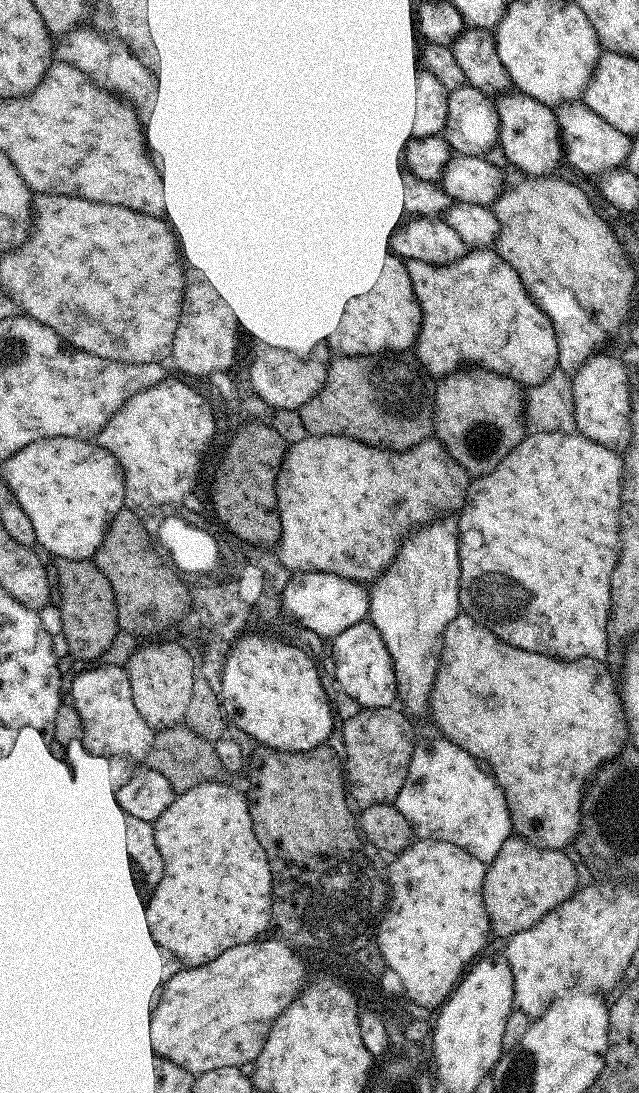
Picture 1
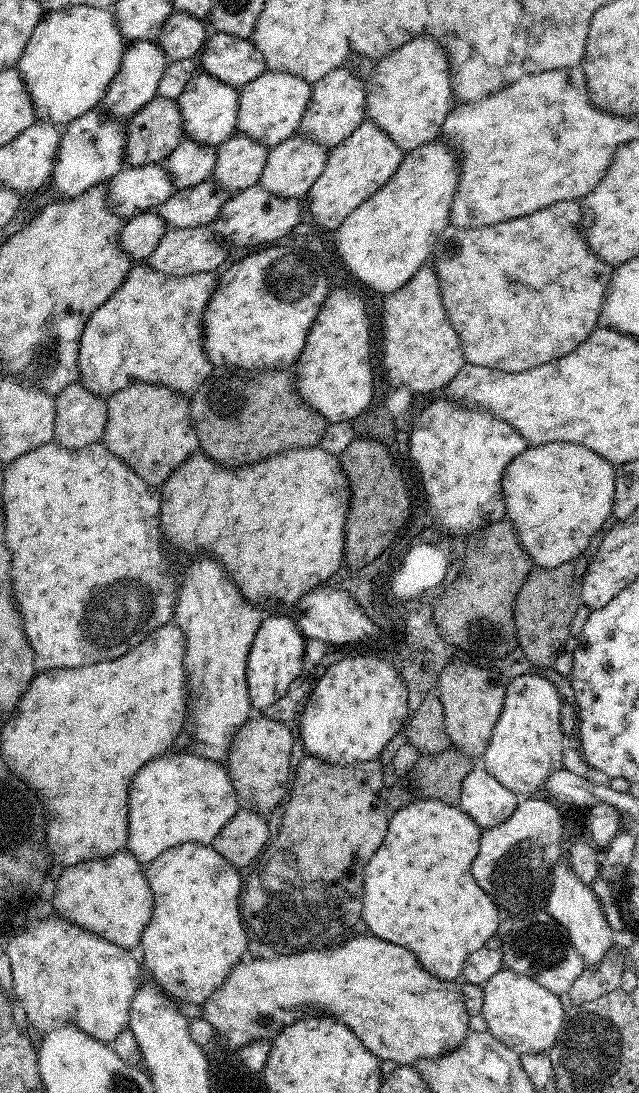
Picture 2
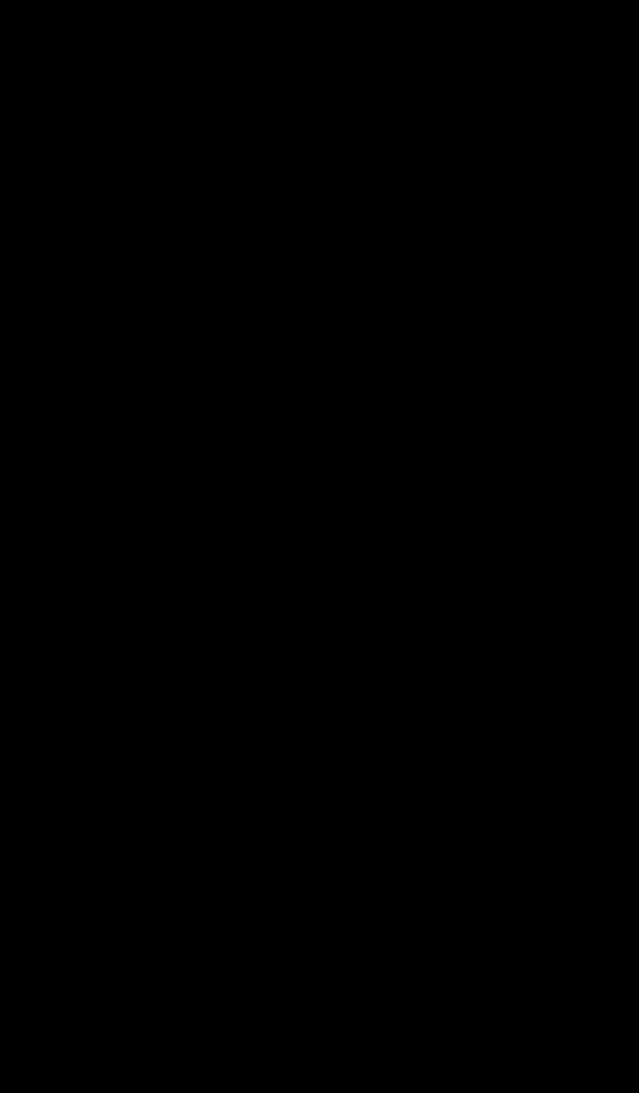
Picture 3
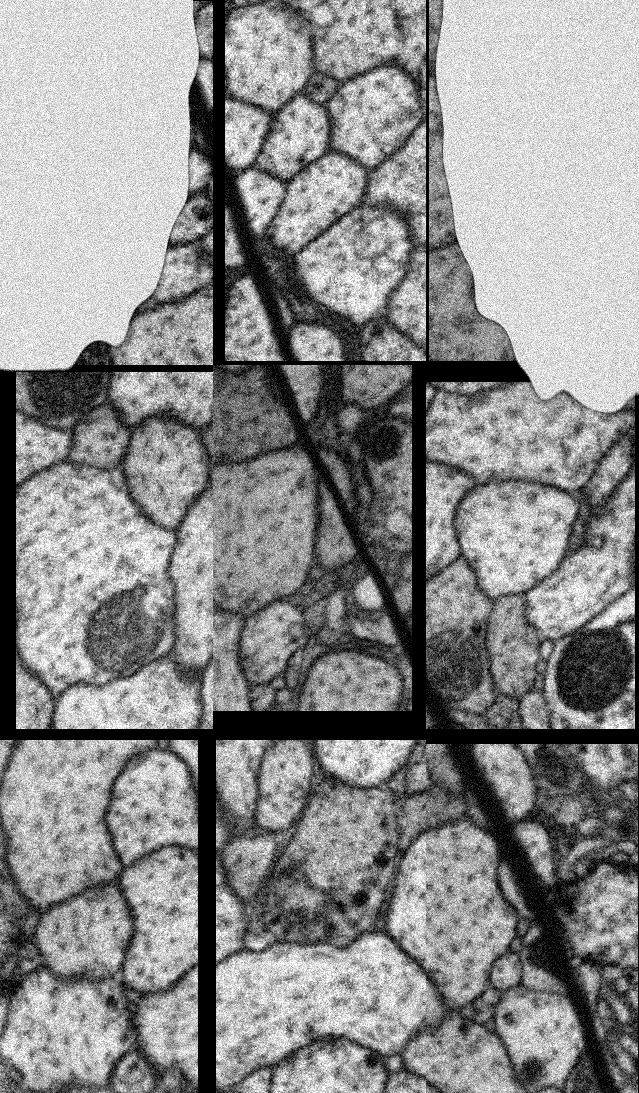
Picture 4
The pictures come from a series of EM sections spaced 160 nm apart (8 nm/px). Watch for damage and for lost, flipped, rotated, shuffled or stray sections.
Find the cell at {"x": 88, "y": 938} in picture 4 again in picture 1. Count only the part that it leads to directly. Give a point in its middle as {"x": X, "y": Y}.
{"x": 525, "y": 883}

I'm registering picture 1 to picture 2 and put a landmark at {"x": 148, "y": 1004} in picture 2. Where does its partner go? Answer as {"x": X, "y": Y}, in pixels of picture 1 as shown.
{"x": 490, "y": 1004}

